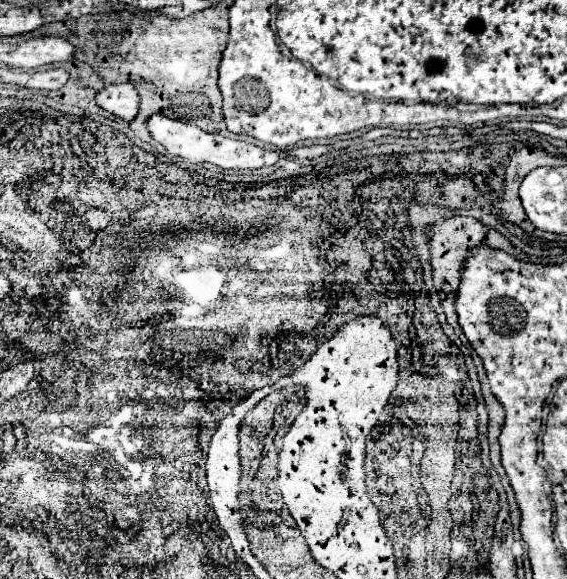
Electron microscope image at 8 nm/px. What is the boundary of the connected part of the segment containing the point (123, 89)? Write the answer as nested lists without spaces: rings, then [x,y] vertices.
[[[130,83],[108,85],[106,89],[102,89],[98,93],[96,101],[102,109],[106,109],[108,113],[112,113],[124,121],[132,121],[140,109],[140,95],[136,93],[136,89]]]

